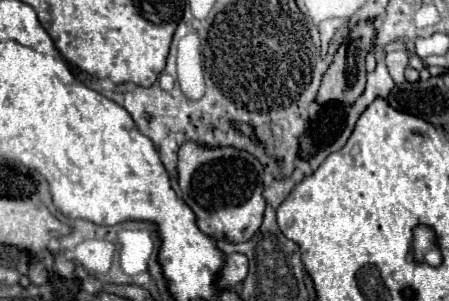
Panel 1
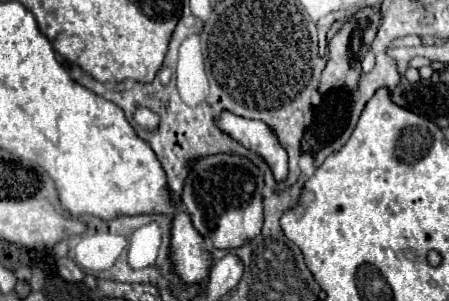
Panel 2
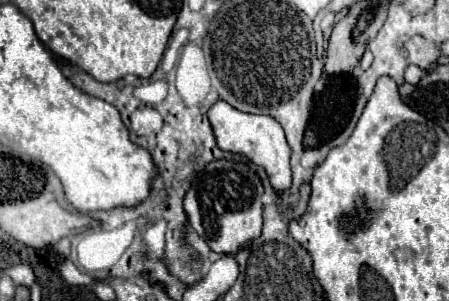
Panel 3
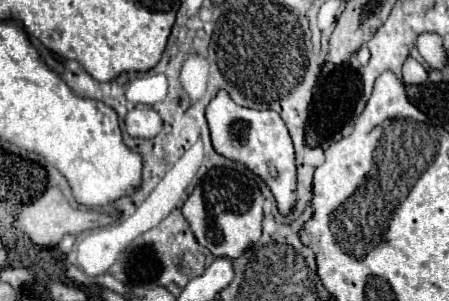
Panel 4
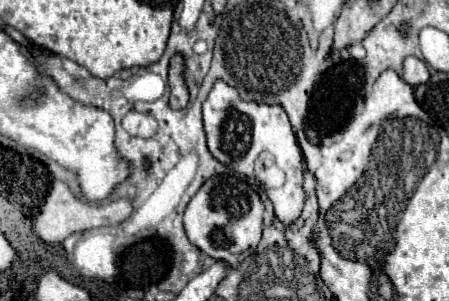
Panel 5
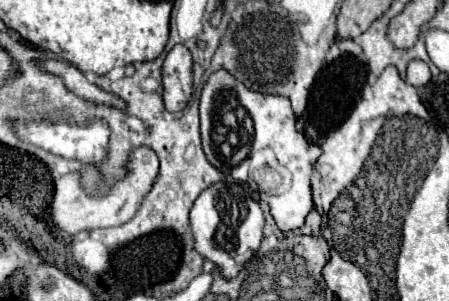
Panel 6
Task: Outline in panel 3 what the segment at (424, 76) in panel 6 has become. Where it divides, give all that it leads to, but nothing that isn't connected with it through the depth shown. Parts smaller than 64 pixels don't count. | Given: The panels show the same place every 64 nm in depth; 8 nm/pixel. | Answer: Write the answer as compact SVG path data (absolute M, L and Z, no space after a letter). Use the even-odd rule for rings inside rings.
M408 64L408 66L406 66L404 80L406 80L408 84L418 84L418 82L422 80L422 76L424 76L424 70L422 70L422 68L418 68L416 64Z

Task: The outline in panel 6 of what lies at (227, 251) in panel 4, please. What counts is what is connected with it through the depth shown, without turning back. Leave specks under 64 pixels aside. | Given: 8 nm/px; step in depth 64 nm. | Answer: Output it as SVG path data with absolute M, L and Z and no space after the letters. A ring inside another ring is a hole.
M226 180L206 188L190 210L190 224L194 230L196 250L220 270L224 278L236 278L238 272L252 260L263 239L264 214L246 186Z

